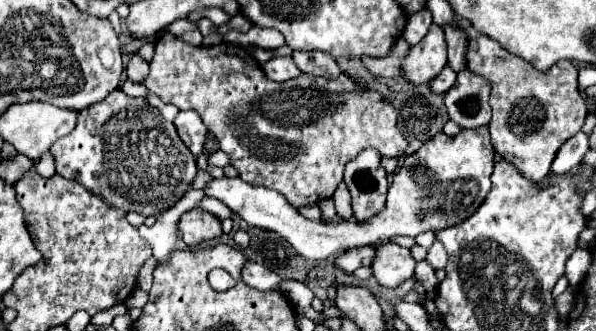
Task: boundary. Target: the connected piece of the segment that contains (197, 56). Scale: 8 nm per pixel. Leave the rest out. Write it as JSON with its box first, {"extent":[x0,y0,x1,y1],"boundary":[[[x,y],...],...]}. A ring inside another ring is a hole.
{"extent":[144,33,406,209],"boundary":[[[164,33],[158,37],[150,75],[144,85],[164,99],[164,103],[196,111],[244,181],[282,193],[296,209],[330,199],[342,181],[344,165],[362,149],[374,147],[386,157],[402,157],[406,151],[406,139],[396,129],[396,109],[380,93],[360,89],[346,75],[330,81],[314,75],[300,75],[286,83],[270,81],[250,51],[234,43],[224,41],[214,47],[194,47],[172,33]]]}

